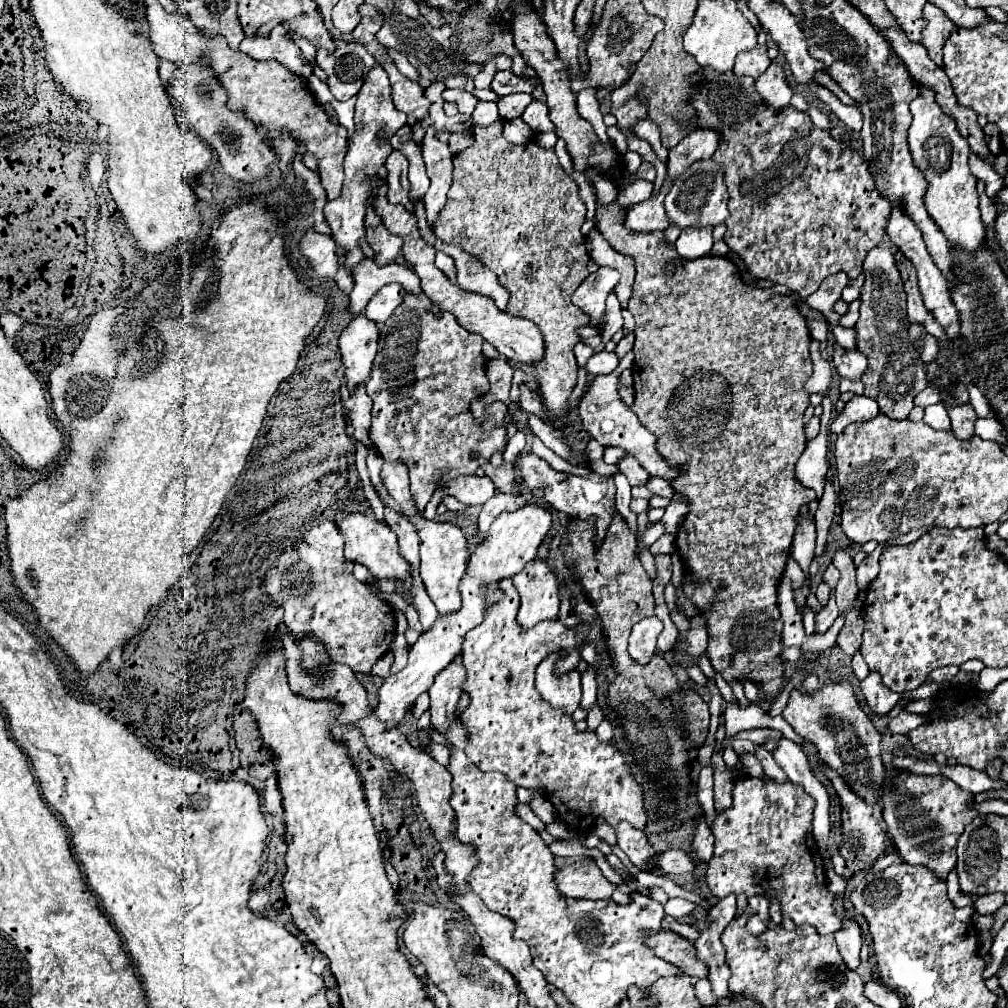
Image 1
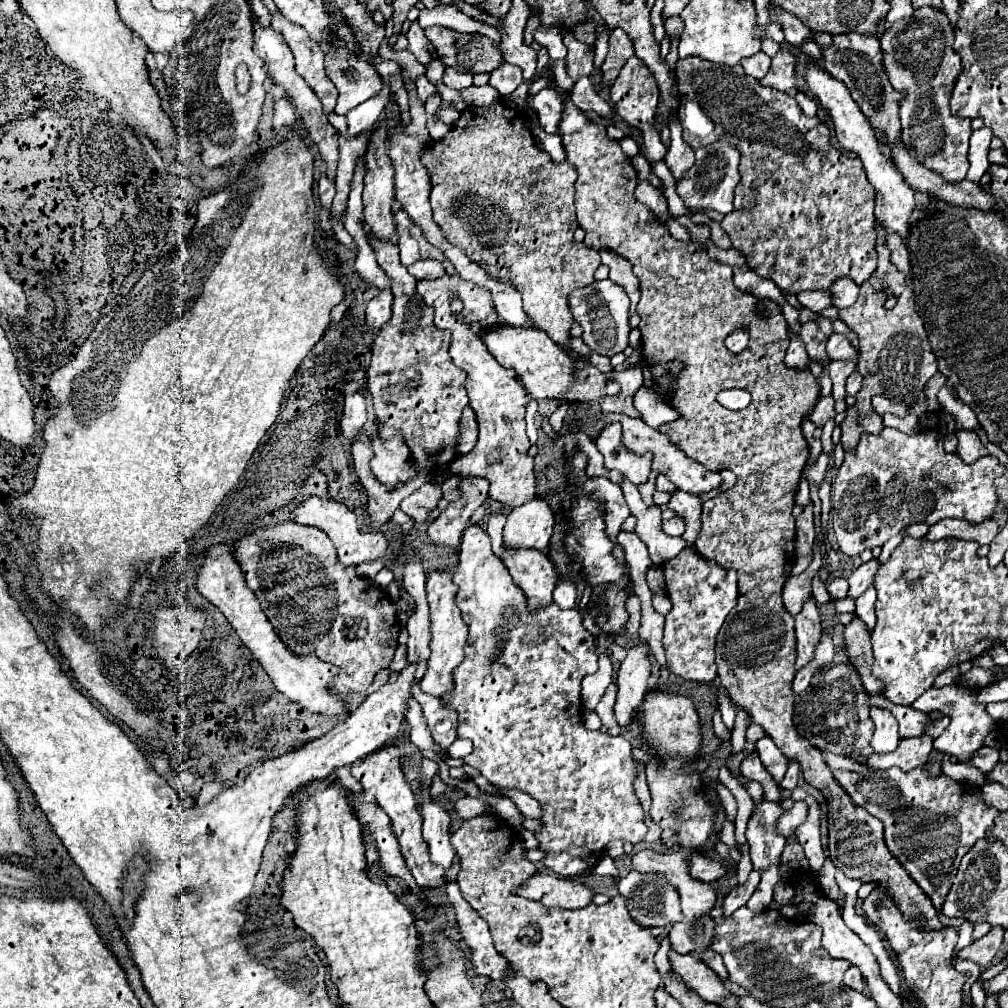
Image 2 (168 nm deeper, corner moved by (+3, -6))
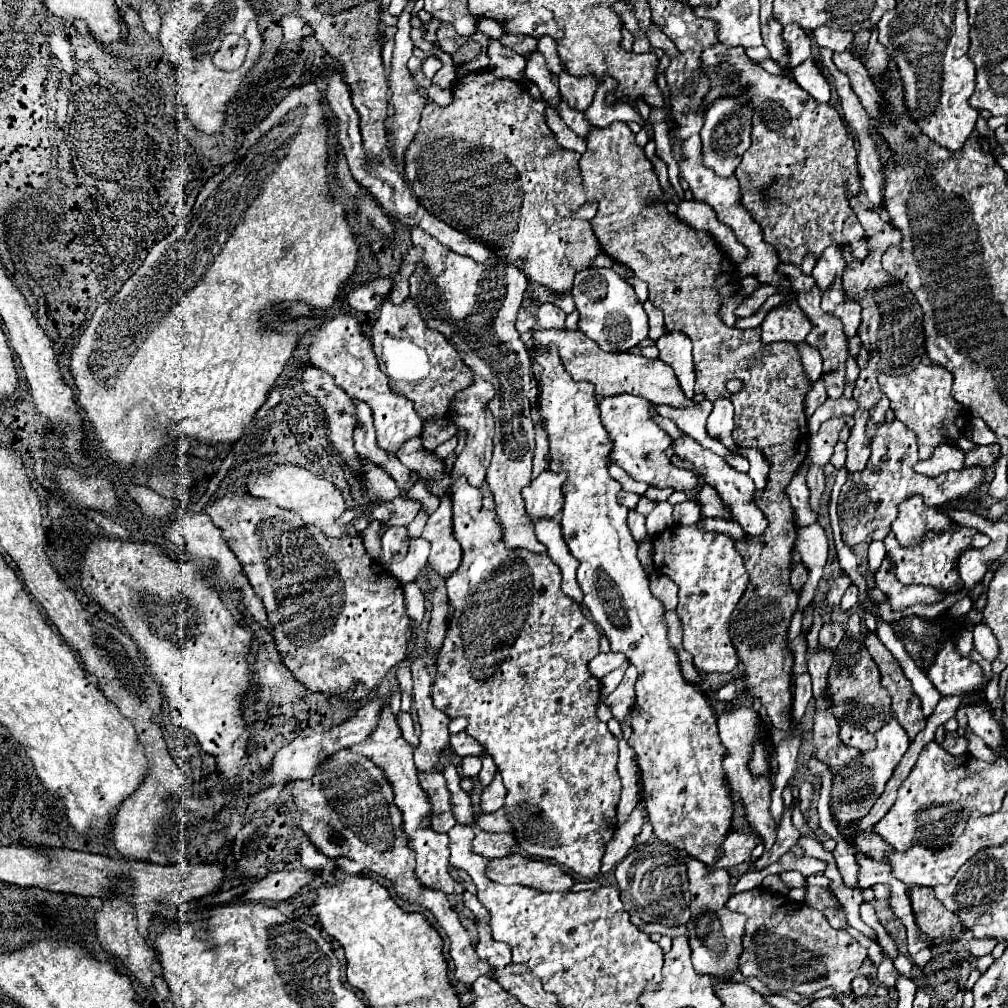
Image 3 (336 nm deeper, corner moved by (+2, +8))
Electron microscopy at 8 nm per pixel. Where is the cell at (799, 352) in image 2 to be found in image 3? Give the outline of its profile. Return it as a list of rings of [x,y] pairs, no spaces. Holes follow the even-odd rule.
[[[801,341],[797,345],[799,355],[801,355],[801,363],[805,367],[805,373],[811,381],[821,377],[821,357],[819,357],[819,349],[813,349],[811,345],[807,345],[805,341]]]

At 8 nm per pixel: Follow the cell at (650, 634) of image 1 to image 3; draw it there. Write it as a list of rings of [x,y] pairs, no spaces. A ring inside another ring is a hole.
[[[629,665],[627,671],[625,671],[625,677],[623,681],[619,683],[619,687],[607,695],[603,701],[609,705],[609,709],[613,711],[613,717],[617,721],[623,721],[629,713],[629,709],[633,707],[635,703],[635,681],[637,681],[637,673],[635,673],[635,667]]]

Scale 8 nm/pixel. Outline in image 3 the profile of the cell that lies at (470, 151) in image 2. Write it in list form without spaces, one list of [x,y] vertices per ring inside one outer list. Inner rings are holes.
[[[475,71],[475,73],[465,75],[465,77],[459,77],[455,81],[455,85],[453,85],[453,103],[451,105],[447,105],[447,107],[439,107],[435,103],[425,105],[425,109],[421,113],[419,131],[417,131],[415,139],[411,141],[407,155],[409,155],[407,179],[409,179],[409,185],[411,185],[413,193],[415,193],[415,197],[419,199],[419,203],[431,215],[441,219],[443,223],[451,225],[457,231],[463,231],[467,237],[475,237],[475,241],[485,243],[501,261],[511,263],[517,269],[521,269],[529,283],[541,285],[541,287],[549,289],[555,295],[567,295],[567,293],[571,293],[575,273],[591,267],[593,265],[591,261],[601,253],[599,241],[597,241],[591,225],[587,221],[577,221],[573,217],[573,213],[577,213],[581,209],[581,205],[585,203],[585,193],[583,193],[583,185],[581,185],[581,173],[579,173],[579,165],[577,165],[581,155],[575,153],[575,151],[567,151],[567,149],[557,145],[555,135],[551,133],[551,129],[545,123],[545,105],[543,105],[543,101],[531,99],[517,81],[497,79],[489,71]]]

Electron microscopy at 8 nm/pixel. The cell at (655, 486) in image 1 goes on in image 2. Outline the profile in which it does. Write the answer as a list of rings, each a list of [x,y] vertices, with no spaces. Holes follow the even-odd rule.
[[[676,491],[672,493],[672,499],[668,503],[668,509],[676,511],[678,515],[682,515],[682,519],[686,521],[686,531],[684,531],[684,539],[692,545],[698,537],[700,531],[700,513],[702,513],[702,499],[698,495],[690,495],[684,491]]]

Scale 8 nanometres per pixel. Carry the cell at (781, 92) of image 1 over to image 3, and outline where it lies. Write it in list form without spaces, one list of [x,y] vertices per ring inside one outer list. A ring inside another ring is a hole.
[[[787,25],[781,33],[785,45],[787,45],[787,67],[793,69],[801,65],[811,55],[811,41],[807,33],[797,25]]]

